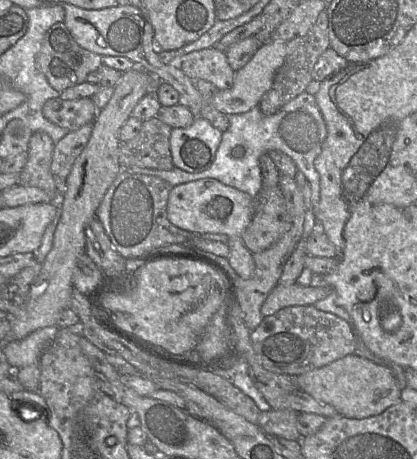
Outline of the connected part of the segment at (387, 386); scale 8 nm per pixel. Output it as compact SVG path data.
M354 353L297 375L297 385L299 390L314 399L333 406L345 418L363 419L379 415L401 399L401 391L391 369Z

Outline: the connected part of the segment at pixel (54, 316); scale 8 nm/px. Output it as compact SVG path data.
M136 66L122 72L110 100L97 112L85 148L75 160L65 182L61 182L60 220L54 233L53 246L41 264L24 307L16 316L10 317L12 328L6 341L21 340L40 328L55 326L61 313L70 307L74 269L80 256L85 253L85 227L95 217L107 190L121 171L119 131L131 116L135 105L148 93L150 75Z

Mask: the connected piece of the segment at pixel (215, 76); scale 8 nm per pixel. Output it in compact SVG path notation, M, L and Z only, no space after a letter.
M211 47L192 51L176 63L191 80L206 80L218 90L232 86L234 70L228 64L225 50Z

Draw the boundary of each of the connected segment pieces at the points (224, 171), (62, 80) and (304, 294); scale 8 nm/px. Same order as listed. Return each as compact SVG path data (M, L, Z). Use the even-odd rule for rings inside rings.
M232 126L228 127L226 131L222 132L221 141L216 151L214 161L212 162L211 166L204 171L189 173L176 167L171 170L155 170L141 167L123 167L122 169L133 173L157 176L168 182L172 187L204 178L213 178L225 185L247 193L253 199L255 199L258 197L262 189L262 174L259 160L260 157L264 154L267 153L260 151L256 147L255 143L248 143L247 149L247 147L243 144L243 137L241 137L241 134L238 136L236 132L233 133ZM240 145L244 147L244 149L242 147L238 147Z
M63 22L55 23L47 30L36 57L37 68L44 74L49 85L58 92L85 82L88 73L97 70L101 65L102 56L79 46Z
M278 283L263 303L261 313L266 317L289 306L314 305L331 292L329 286L301 286L298 283L283 286Z

